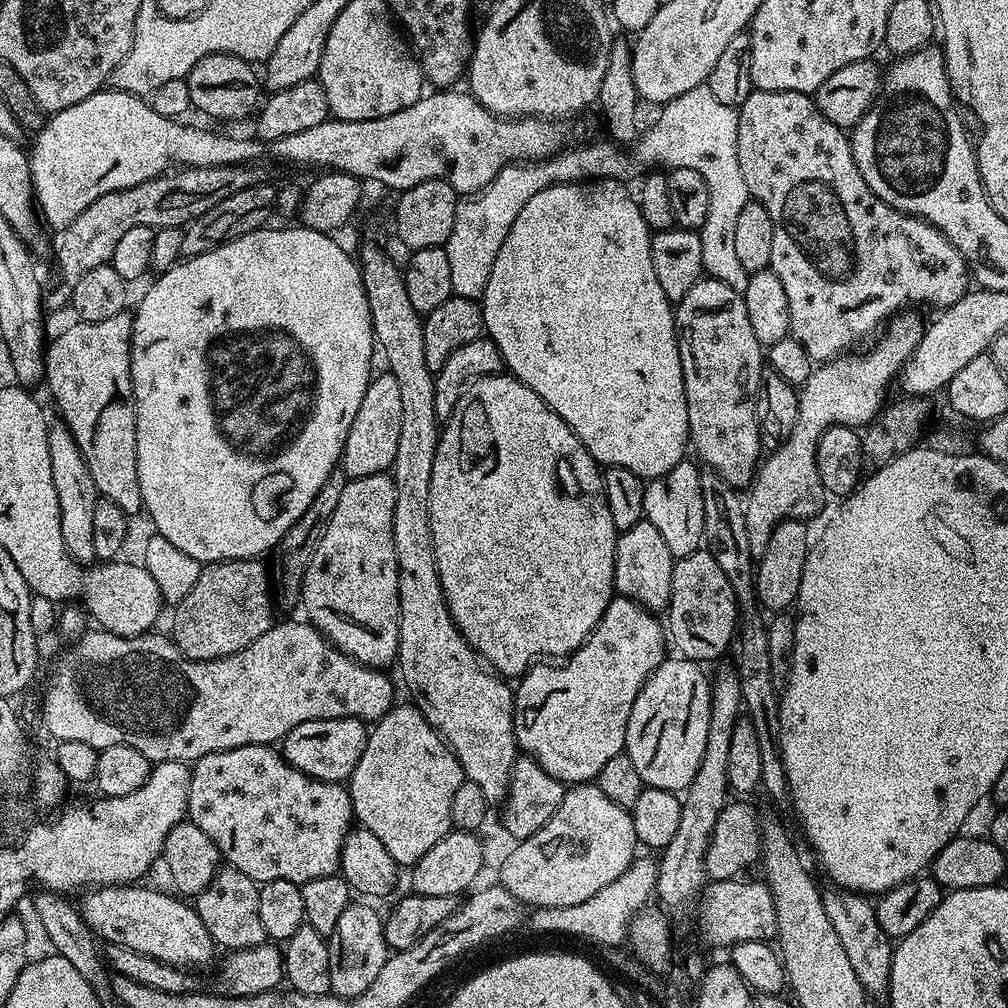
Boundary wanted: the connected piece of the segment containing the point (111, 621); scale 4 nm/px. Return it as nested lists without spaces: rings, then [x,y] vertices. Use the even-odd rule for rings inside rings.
[[[117,558],[87,569],[88,589],[84,592],[84,600],[88,603],[86,612],[91,619],[93,616],[100,623],[97,625],[105,632],[119,636],[141,636],[155,625],[152,623],[160,616],[160,591],[152,575],[144,569],[143,563],[123,564],[122,561]]]

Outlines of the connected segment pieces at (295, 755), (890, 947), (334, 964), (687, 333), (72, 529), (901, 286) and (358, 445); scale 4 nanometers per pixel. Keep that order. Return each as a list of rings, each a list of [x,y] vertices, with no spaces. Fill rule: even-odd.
[[[354,716],[302,722],[302,726],[294,726],[294,730],[284,736],[282,755],[289,764],[293,764],[300,772],[313,776],[315,780],[326,780],[329,784],[348,782],[352,779],[354,766],[358,766],[362,758],[368,733],[365,721]]]
[[[839,886],[824,888],[822,895],[826,916],[830,918],[835,933],[841,939],[846,957],[850,960],[850,966],[853,967],[854,974],[865,993],[872,998],[873,996],[887,997],[888,983],[892,977],[894,944],[882,930],[882,926],[878,926],[873,901],[867,895],[850,892]]]
[[[350,902],[346,910],[342,910],[342,918],[338,918],[338,926],[333,930],[328,946],[332,992],[345,998],[362,994],[366,986],[370,986],[370,982],[378,978],[390,955],[388,943],[384,941],[382,916],[368,905],[371,903],[360,903],[364,904]]]
[[[701,278],[675,305],[674,315],[691,451],[700,455],[701,465],[713,468],[733,488],[743,489],[743,484],[751,485],[761,459],[756,395],[766,368],[766,356],[754,338],[743,295],[722,282]]]
[[[56,422],[56,425],[53,423],[49,427],[48,449],[50,450],[50,474],[54,478],[54,490],[58,494],[58,510],[62,522],[62,542],[66,546],[68,555],[73,560],[84,566],[91,565],[96,560],[94,554],[94,502],[98,498],[98,493],[94,486],[94,478],[90,478],[90,470],[86,466],[78,442],[74,442],[70,430],[62,422]]]
[[[753,90],[748,95],[746,102],[738,110],[736,117],[738,130],[736,131],[736,153],[738,154],[738,166],[742,170],[742,178],[748,187],[748,195],[751,199],[766,206],[766,214],[770,214],[770,222],[774,222],[774,246],[772,247],[771,271],[782,282],[782,290],[786,290],[786,302],[790,310],[791,339],[797,340],[806,350],[806,354],[814,362],[827,362],[836,357],[845,355],[863,336],[872,332],[872,327],[879,320],[887,321],[901,311],[903,304],[929,304],[935,310],[948,308],[954,302],[964,297],[964,293],[970,288],[970,269],[960,256],[960,251],[942,235],[933,224],[920,219],[918,216],[905,214],[892,208],[882,198],[878,198],[866,186],[858,166],[854,162],[854,154],[849,137],[845,129],[839,128],[834,122],[830,122],[820,114],[816,108],[816,101],[811,95],[802,92],[761,92]]]
[[[384,370],[382,374],[373,375],[368,382],[368,389],[362,398],[362,406],[358,406],[358,414],[354,414],[354,422],[348,431],[344,443],[342,468],[349,477],[369,476],[379,472],[388,472],[395,465],[398,454],[398,430],[402,430],[402,398],[398,391],[398,381],[392,377],[391,372]]]

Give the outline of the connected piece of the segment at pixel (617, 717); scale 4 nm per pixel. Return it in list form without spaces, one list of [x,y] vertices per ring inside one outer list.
[[[617,595],[597,622],[591,636],[563,662],[536,662],[519,677],[514,688],[516,709],[512,715],[517,745],[548,771],[555,780],[568,786],[595,781],[596,776],[610,762],[610,758],[624,752],[626,726],[634,698],[648,681],[648,676],[666,659],[666,628],[655,620],[653,613]]]

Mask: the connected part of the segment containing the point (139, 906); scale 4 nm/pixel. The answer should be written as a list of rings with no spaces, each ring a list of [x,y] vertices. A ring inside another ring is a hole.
[[[135,883],[111,884],[93,887],[82,903],[82,915],[92,931],[105,945],[126,947],[130,951],[162,963],[177,966],[208,964],[212,960],[214,941],[206,930],[199,911],[175,895],[167,896],[164,890],[138,888]],[[160,891],[160,892],[155,892]],[[180,899],[180,900],[175,900]]]

